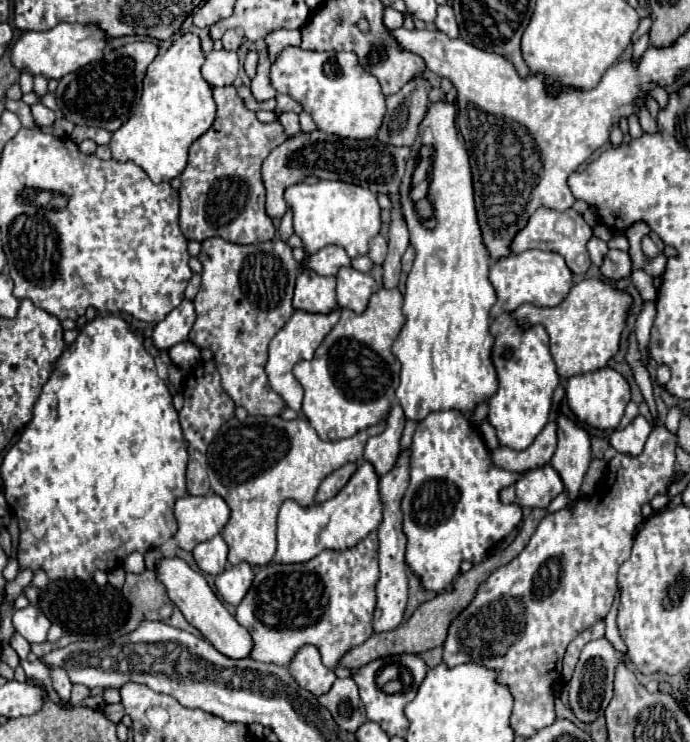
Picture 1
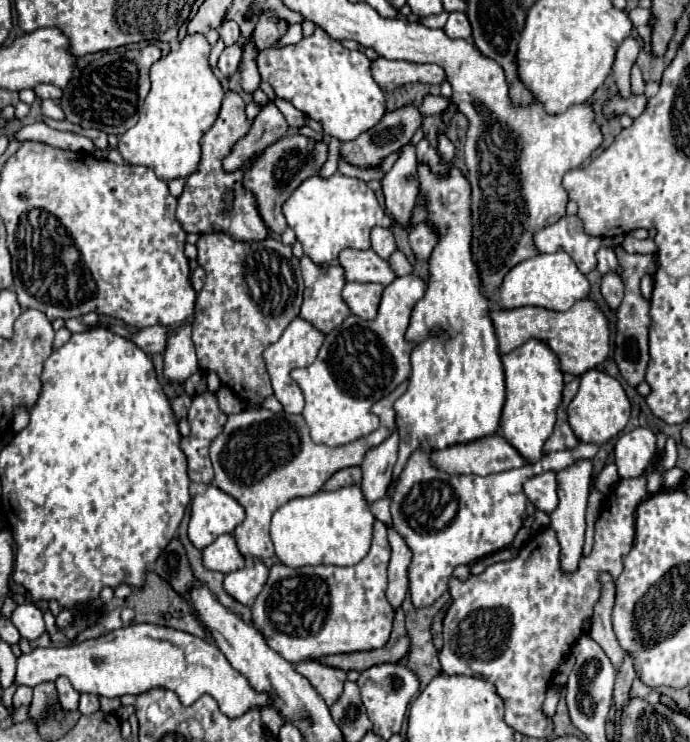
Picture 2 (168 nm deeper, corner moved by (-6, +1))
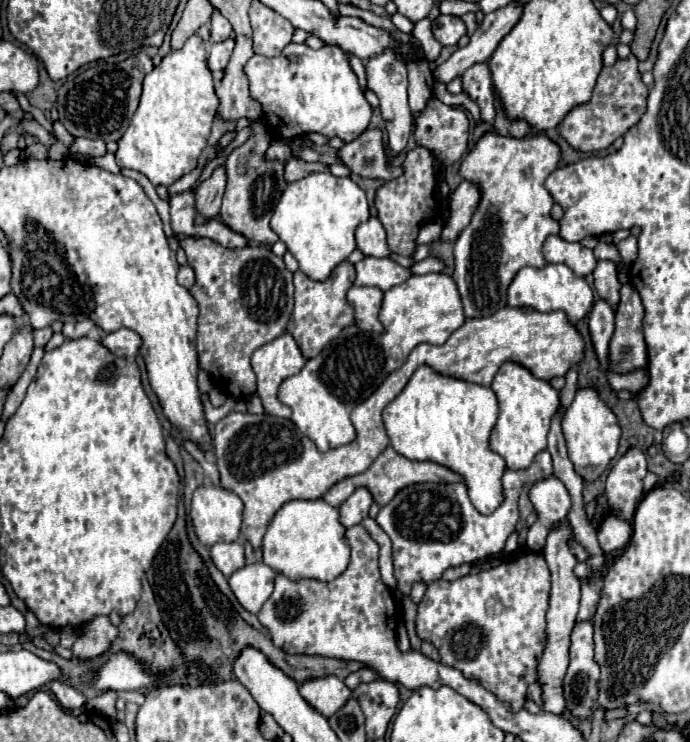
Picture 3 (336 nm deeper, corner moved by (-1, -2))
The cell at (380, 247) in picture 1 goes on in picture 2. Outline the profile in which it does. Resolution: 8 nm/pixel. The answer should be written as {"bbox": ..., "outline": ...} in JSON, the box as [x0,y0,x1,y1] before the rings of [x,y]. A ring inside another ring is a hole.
{"bbox":[371,227,397,259],"outline":[[[375,227],[371,233],[371,249],[381,257],[381,259],[389,259],[391,253],[397,249],[395,247],[395,239],[393,233],[389,229],[383,227]]]}

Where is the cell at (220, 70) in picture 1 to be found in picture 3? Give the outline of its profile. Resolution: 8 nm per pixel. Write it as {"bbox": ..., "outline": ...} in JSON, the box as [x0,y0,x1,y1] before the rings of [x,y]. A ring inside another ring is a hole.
{"bbox":[208,38,234,70],"outline":[[[228,38],[224,42],[212,44],[210,52],[208,52],[208,66],[210,66],[210,70],[226,68],[226,64],[228,64],[228,60],[232,56],[232,50],[234,50],[234,38]]]}

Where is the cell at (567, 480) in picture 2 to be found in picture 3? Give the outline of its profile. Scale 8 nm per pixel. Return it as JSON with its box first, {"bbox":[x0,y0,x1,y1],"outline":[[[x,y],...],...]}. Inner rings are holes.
{"bbox":[536,526,580,714],"outline":[[[562,526],[554,532],[548,534],[546,546],[542,550],[550,574],[552,574],[552,594],[550,594],[550,608],[546,614],[546,646],[542,656],[538,658],[538,668],[536,668],[536,682],[542,686],[542,710],[552,712],[552,714],[562,714],[566,710],[564,702],[564,676],[566,668],[570,664],[568,648],[570,648],[570,632],[576,624],[576,612],[578,612],[578,602],[580,602],[580,580],[574,576],[572,568],[576,566],[576,558],[572,556],[568,548],[568,534],[572,530],[568,526]]]}

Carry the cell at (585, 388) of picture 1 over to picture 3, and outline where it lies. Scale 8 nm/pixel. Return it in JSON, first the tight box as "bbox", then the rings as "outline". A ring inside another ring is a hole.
{"bbox":[562,388,620,482],"outline":[[[586,388],[586,390],[576,392],[574,402],[568,406],[568,410],[564,414],[562,430],[564,430],[566,444],[568,444],[568,456],[574,464],[576,474],[586,482],[598,480],[602,476],[602,472],[608,468],[610,460],[618,452],[620,426],[618,426],[616,416],[612,414],[612,410],[598,398],[596,390]]]}

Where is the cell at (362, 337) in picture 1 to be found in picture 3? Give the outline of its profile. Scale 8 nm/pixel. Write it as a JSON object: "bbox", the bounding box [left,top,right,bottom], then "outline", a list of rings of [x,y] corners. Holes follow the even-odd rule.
{"bbox":[278,274,464,452],"outline":[[[448,274],[410,276],[404,284],[398,284],[384,294],[380,308],[380,322],[386,328],[384,334],[364,334],[358,326],[346,328],[328,348],[324,348],[324,352],[308,360],[296,376],[290,376],[280,384],[278,400],[290,406],[290,420],[320,452],[350,444],[356,438],[356,430],[350,422],[354,406],[364,402],[380,386],[386,374],[404,364],[406,356],[418,344],[444,344],[464,320],[456,282]]]}

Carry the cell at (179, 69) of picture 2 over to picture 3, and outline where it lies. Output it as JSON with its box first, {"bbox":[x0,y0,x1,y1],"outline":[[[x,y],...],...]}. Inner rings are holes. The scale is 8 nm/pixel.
{"bbox":[118,34,216,186],"outline":[[[194,34],[180,50],[170,50],[160,66],[144,78],[140,106],[126,134],[118,140],[118,166],[138,170],[154,186],[174,184],[196,168],[198,156],[206,148],[210,136],[216,104],[212,72],[206,64],[206,46],[200,36]]]}

